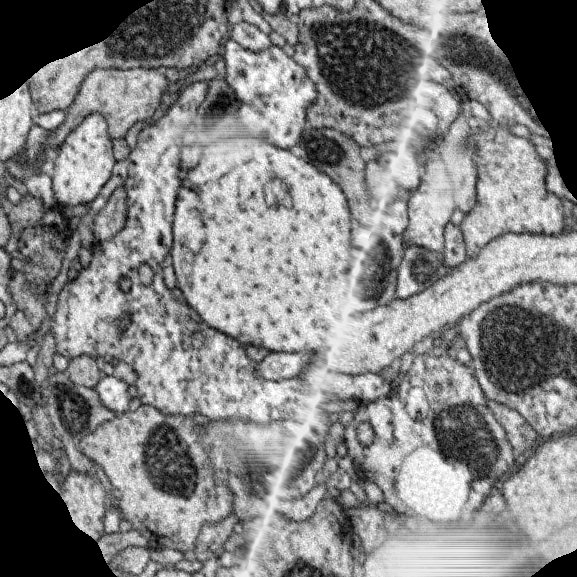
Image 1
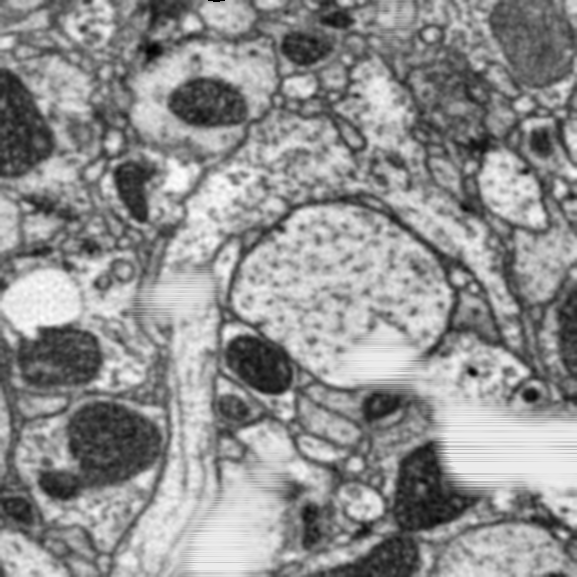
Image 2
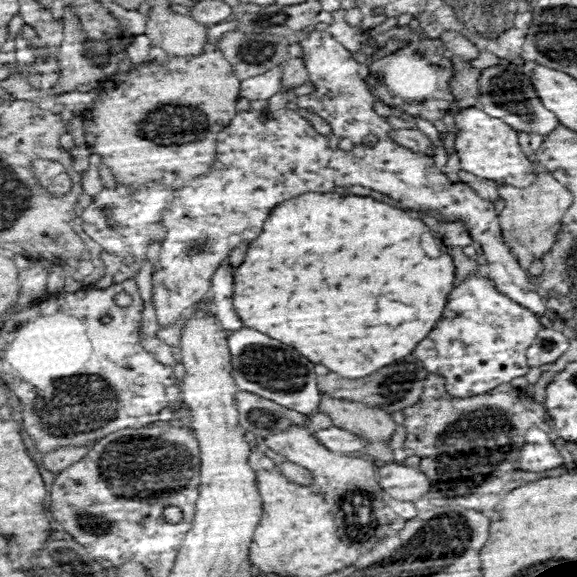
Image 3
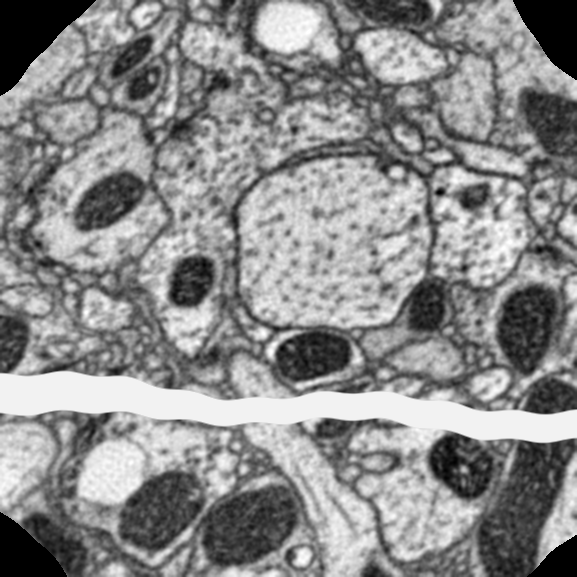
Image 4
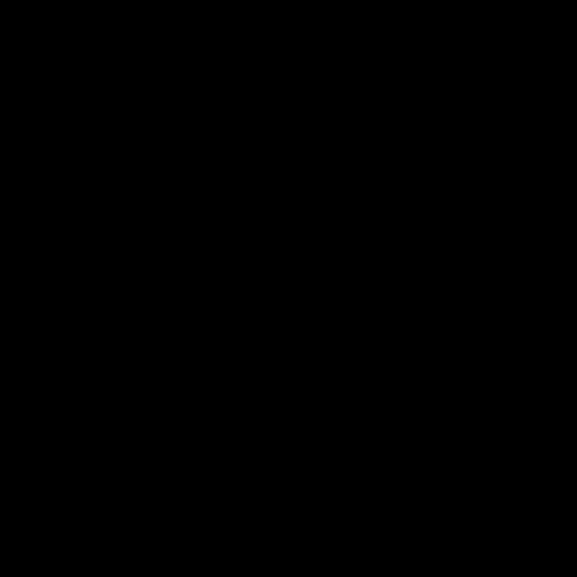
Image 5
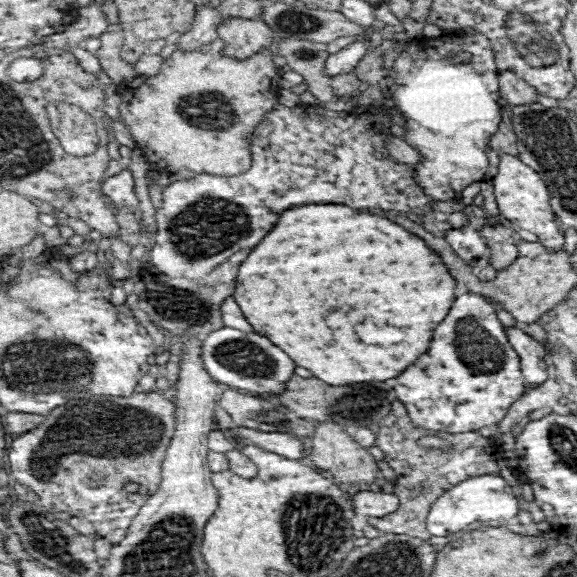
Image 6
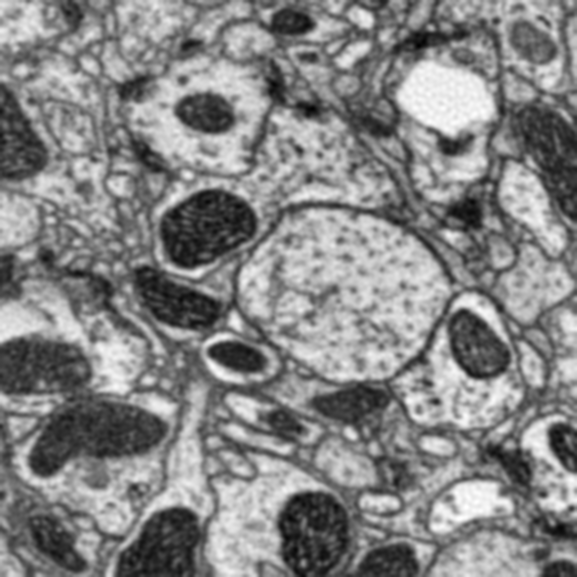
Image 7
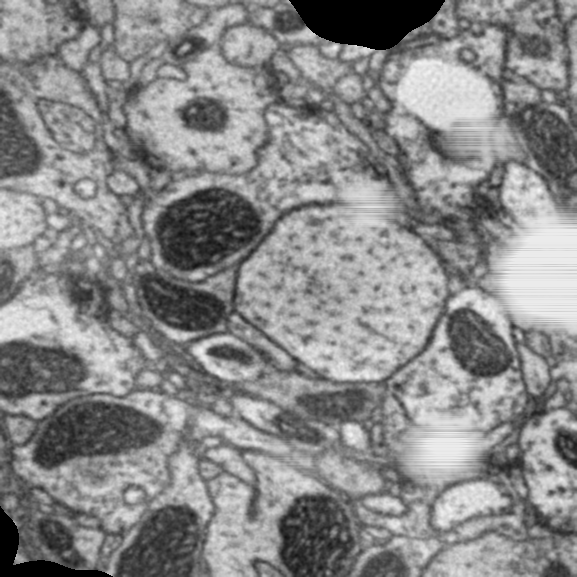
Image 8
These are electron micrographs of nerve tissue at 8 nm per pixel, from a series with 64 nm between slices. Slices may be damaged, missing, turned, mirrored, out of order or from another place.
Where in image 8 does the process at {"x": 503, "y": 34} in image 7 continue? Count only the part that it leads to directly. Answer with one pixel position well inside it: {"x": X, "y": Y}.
{"x": 539, "y": 51}

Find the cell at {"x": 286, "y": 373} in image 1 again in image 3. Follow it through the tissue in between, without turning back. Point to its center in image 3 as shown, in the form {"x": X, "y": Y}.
{"x": 223, "y": 285}

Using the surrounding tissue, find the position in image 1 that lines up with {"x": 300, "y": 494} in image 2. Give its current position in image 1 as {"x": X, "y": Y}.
{"x": 459, "y": 163}

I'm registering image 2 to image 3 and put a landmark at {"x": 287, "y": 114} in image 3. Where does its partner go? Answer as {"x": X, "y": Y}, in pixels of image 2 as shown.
{"x": 322, "y": 117}

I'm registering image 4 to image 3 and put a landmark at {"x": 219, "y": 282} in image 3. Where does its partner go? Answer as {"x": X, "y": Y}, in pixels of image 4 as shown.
{"x": 226, "y": 304}

